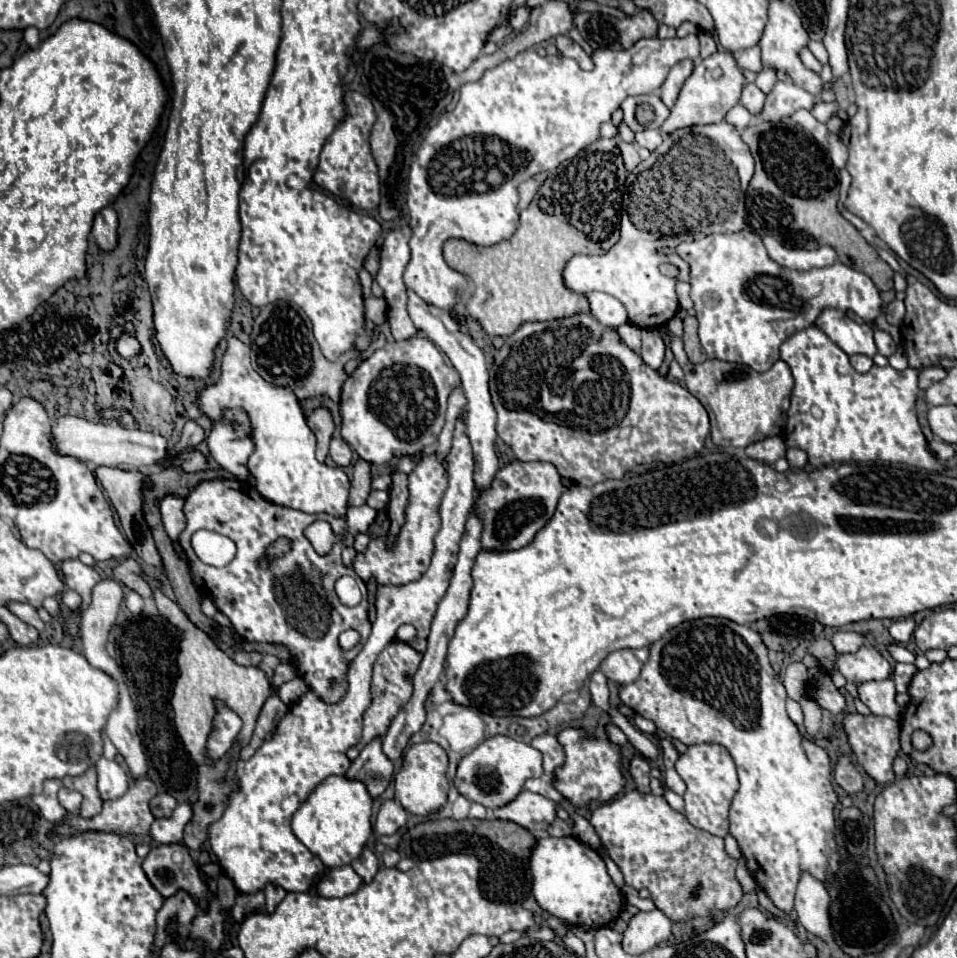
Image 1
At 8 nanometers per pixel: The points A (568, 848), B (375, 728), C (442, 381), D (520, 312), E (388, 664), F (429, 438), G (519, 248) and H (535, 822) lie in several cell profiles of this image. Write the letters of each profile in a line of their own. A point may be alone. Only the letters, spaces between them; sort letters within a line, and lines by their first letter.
A
B E
C F
D G
H

